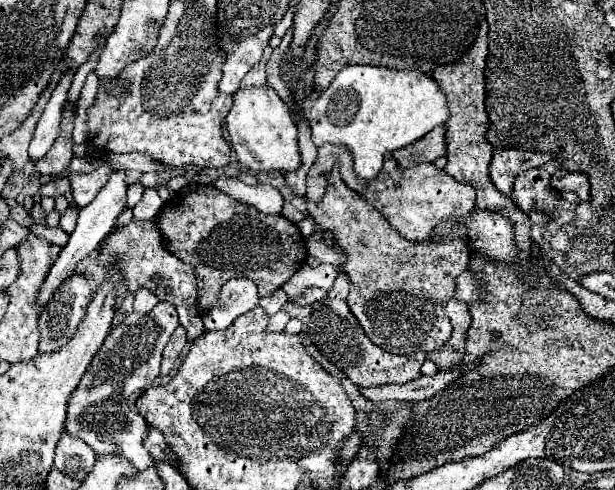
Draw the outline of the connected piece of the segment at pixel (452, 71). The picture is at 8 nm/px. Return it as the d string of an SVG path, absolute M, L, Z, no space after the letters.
M482 21L478 39L474 47L470 49L470 55L458 63L458 67L436 67L434 69L434 81L440 85L442 93L446 95L450 119L446 121L446 141L448 141L448 165L444 167L448 175L462 183L470 183L476 189L476 207L480 209L498 209L504 215L510 215L514 219L516 231L518 231L518 247L526 249L532 243L532 221L526 213L520 213L514 203L506 195L502 195L488 177L488 163L492 159L492 145L486 141L486 131L490 127L490 119L486 115L486 91L484 91L484 69L486 69L486 57L488 57L488 43L486 43L488 27Z

